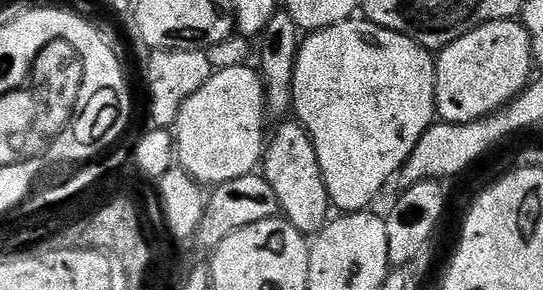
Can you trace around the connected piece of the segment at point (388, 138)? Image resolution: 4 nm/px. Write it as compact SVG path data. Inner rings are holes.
M351 18L340 22L336 26L320 32L311 32L299 43L298 57L294 67L294 103L293 115L297 123L303 124L310 132L312 142L316 146L316 158L320 162L322 177L330 195L331 205L339 213L361 212L369 209L370 204L382 192L382 187L389 180L393 181L402 171L402 163L410 157L416 142L430 129L436 120L436 56L431 49L420 46L412 38L400 34L396 30L388 30L384 26L376 26L365 18Z

